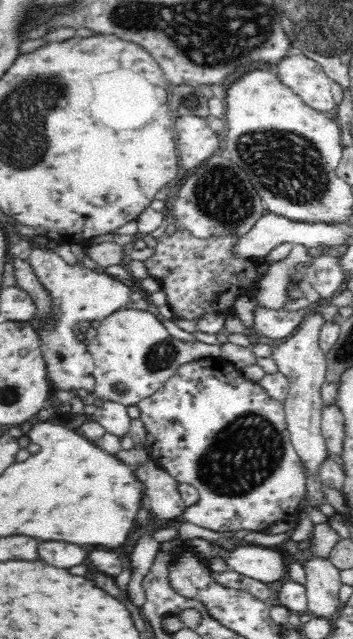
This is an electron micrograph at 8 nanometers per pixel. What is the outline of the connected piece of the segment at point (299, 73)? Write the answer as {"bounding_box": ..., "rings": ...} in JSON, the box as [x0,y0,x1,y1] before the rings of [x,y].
{"bounding_box":[278,52,337,114],"rings":[[[292,52],[278,63],[279,80],[299,95],[310,107],[331,114],[337,110],[332,94],[332,79],[316,60]]]}

